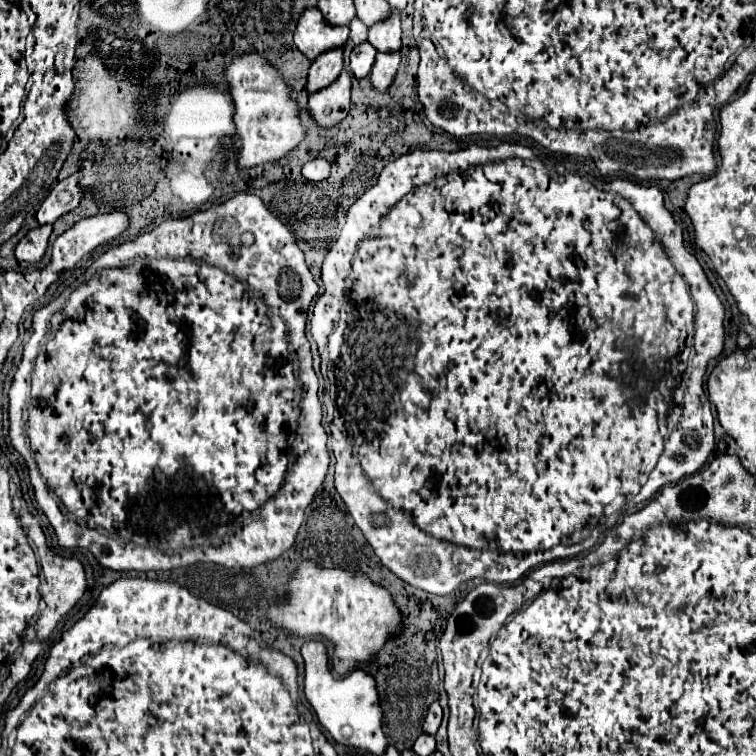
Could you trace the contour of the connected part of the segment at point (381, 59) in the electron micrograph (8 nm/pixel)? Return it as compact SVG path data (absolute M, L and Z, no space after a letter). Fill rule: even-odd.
M378 53L376 63L370 73L370 81L376 91L386 91L398 71L400 53Z

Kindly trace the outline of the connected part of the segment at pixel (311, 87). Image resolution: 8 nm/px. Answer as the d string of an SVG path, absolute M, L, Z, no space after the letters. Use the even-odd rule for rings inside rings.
M330 49L328 53L322 53L320 57L316 57L316 61L312 61L312 67L308 73L308 91L310 93L336 81L336 77L342 71L342 63L344 63L342 53L344 49Z

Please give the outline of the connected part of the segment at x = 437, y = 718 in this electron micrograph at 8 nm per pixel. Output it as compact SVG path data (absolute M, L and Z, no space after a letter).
M432 703L428 707L428 713L426 713L426 719L424 719L424 733L432 733L436 735L438 727L440 727L440 721L442 721L442 707L440 703Z

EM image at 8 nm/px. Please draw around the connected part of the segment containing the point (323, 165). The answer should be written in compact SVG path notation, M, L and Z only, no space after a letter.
M312 159L312 161L304 163L302 175L308 181L322 181L322 179L326 179L330 175L330 163L326 159Z

